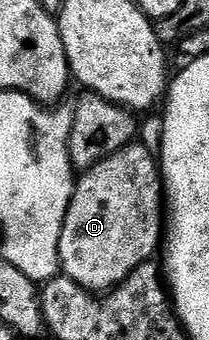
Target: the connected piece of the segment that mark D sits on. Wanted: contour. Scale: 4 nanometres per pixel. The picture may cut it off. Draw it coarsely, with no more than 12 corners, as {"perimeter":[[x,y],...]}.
{"perimeter":[[138,143],[82,170],[59,267],[110,291],[160,252],[165,194]]}

